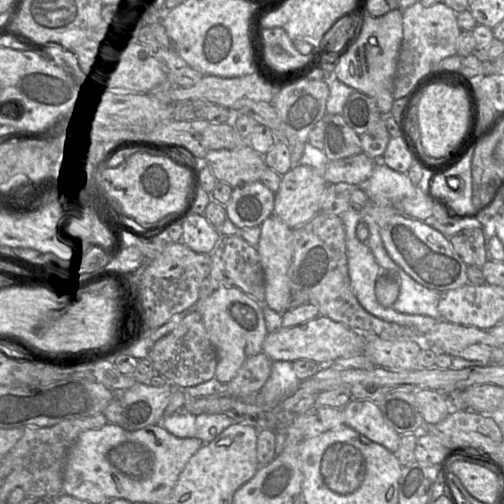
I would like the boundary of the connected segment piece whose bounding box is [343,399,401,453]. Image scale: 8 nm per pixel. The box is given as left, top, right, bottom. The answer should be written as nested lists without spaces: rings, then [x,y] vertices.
[[[352,399],[343,407],[346,426],[395,453],[401,436],[390,427],[376,402]]]

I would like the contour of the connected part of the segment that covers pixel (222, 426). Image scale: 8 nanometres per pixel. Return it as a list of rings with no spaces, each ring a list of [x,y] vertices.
[[[187,411],[164,417],[157,425],[178,438],[197,438],[203,443],[211,442],[234,422],[223,414],[193,415]]]

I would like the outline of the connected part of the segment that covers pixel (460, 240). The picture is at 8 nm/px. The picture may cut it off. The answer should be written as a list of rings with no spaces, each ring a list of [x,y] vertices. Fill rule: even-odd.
[[[481,228],[466,229],[450,238],[454,250],[468,266],[482,267],[489,259]]]

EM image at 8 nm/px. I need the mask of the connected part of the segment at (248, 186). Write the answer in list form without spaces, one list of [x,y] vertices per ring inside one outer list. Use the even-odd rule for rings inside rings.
[[[260,181],[248,182],[232,188],[226,217],[240,228],[260,226],[272,215],[274,201],[274,193]]]

